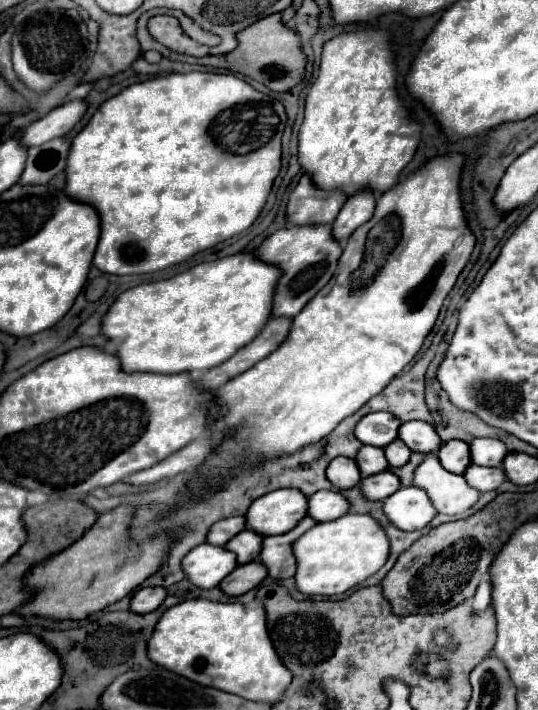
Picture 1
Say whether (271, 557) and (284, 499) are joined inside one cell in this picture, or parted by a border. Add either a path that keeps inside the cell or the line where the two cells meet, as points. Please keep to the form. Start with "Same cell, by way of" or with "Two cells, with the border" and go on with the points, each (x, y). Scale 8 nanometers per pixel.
Two cells, with the border (264, 536), (283, 535), (288, 533), (288, 531), (293, 531), (294, 527), (297, 527), (298, 523), (301, 523), (302, 519), (308, 516)

